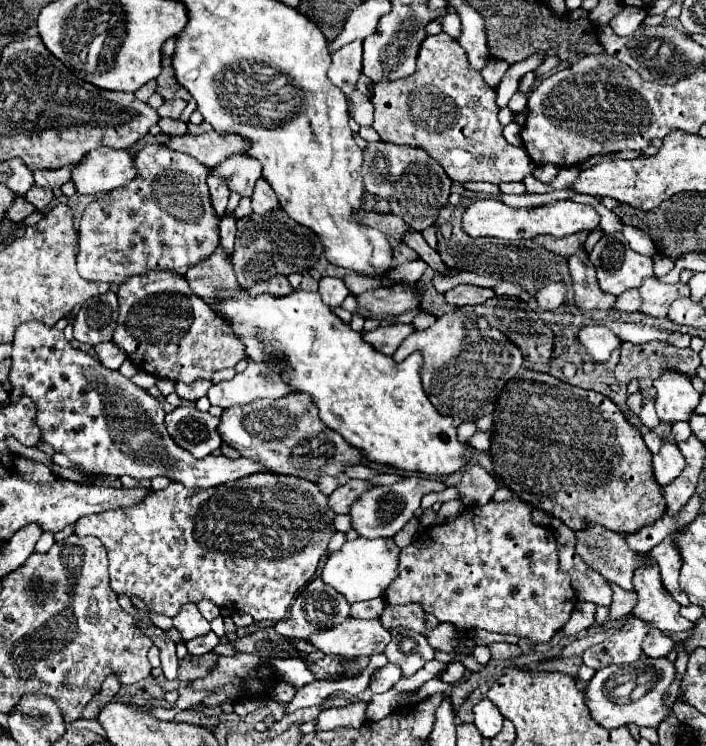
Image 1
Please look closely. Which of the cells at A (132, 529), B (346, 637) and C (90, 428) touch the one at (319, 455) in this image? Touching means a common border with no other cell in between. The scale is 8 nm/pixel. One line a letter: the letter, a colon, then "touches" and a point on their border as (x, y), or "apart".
A: touches (292, 475)
B: apart
C: touches (255, 460)

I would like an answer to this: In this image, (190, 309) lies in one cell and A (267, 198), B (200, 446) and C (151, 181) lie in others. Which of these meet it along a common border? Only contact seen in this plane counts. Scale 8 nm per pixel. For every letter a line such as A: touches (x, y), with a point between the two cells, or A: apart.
A: apart
B: apart
C: touches (152, 270)

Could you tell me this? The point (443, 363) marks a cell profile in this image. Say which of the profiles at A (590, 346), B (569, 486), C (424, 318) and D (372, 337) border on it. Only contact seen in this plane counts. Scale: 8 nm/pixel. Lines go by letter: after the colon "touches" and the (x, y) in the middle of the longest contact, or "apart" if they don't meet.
A: apart
B: touches (503, 386)
C: touches (429, 326)
D: touches (402, 341)

